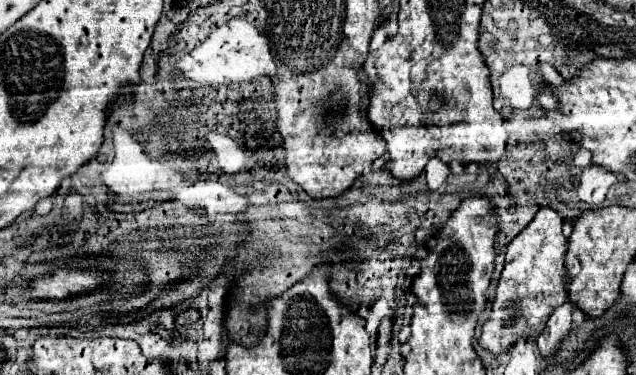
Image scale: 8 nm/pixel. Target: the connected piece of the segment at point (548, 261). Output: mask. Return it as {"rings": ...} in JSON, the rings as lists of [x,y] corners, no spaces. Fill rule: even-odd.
{"rings":[[[542,208],[534,216],[534,220],[506,246],[506,262],[492,302],[492,314],[482,324],[482,334],[478,338],[478,344],[484,350],[498,356],[506,352],[510,346],[514,346],[518,340],[536,340],[536,336],[542,334],[542,328],[546,326],[546,316],[550,316],[554,308],[558,308],[568,300],[564,256],[566,256],[566,238],[562,234],[562,218],[552,208]]]}

